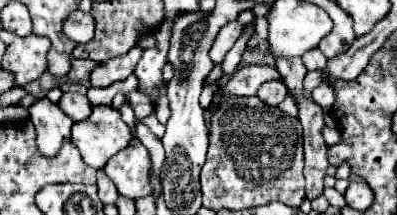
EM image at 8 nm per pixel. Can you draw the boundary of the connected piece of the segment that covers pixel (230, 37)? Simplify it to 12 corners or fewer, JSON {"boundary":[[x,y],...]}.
{"boundary":[[238,21],[222,27],[209,56],[214,65],[222,63],[244,25]]}

